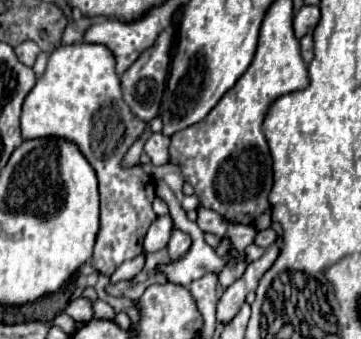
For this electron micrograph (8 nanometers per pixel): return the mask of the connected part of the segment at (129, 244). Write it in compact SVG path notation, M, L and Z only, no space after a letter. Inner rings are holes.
M77 42L59 46L49 56L47 68L43 76L37 80L33 90L27 94L23 102L23 114L21 114L21 132L23 138L37 138L37 136L61 136L67 140L73 140L89 164L95 168L99 178L99 198L101 198L101 226L95 240L92 263L101 274L111 276L117 266L121 266L125 260L133 260L143 252L141 240L145 238L145 232L149 224L157 218L151 202L155 198L155 180L153 176L145 174L141 166L135 168L121 168L121 158L127 152L127 148L137 140L137 136L143 132L145 122L139 120L129 104L123 100L121 94L121 78L115 72L115 56L113 52L103 44L89 44L89 42Z

